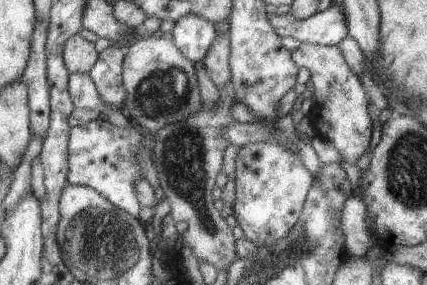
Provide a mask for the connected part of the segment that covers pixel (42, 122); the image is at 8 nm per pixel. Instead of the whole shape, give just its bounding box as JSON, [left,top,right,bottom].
[21,17,52,139]

